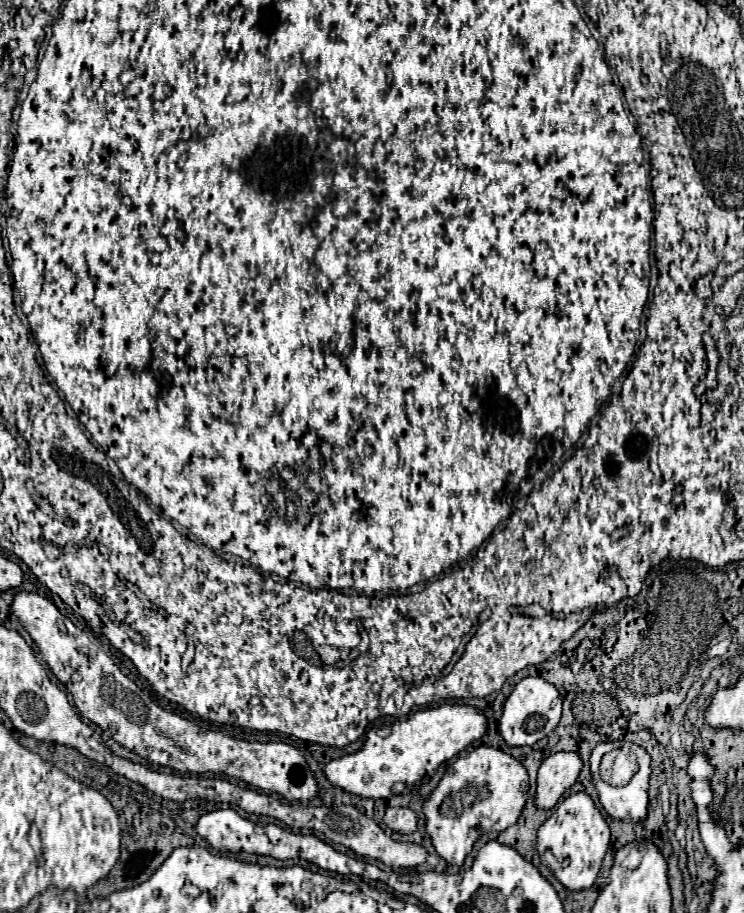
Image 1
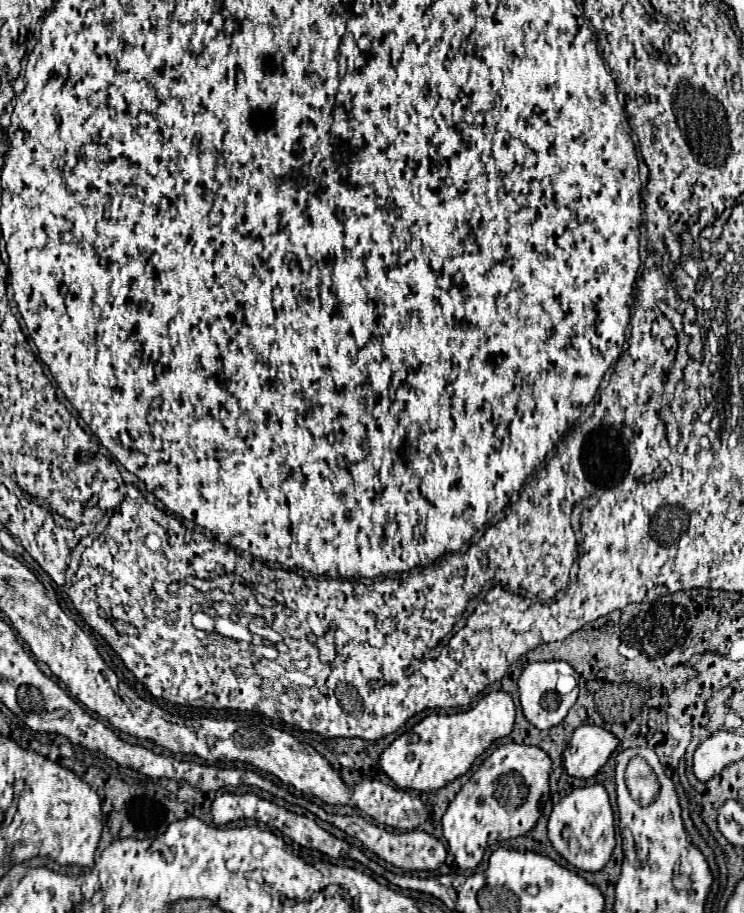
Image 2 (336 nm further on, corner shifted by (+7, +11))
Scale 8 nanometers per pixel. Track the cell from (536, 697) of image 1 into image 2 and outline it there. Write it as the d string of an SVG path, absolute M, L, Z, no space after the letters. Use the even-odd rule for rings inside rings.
M565 661L527 665L523 675L519 677L521 707L523 707L527 721L531 725L535 725L537 729L551 729L551 727L559 725L577 701L577 695L579 695L579 683L577 681L579 681L577 671Z

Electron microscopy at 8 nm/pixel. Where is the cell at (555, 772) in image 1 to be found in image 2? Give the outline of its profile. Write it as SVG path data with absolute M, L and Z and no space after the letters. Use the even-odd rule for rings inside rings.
M581 725L563 751L563 767L571 777L593 777L619 747L619 739L597 725Z

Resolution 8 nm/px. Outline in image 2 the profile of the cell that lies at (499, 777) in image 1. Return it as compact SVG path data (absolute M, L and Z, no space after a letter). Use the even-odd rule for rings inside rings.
M505 743L461 787L441 821L449 851L461 869L475 869L493 843L527 835L537 825L541 817L539 801L549 795L551 765L551 757L539 747Z

